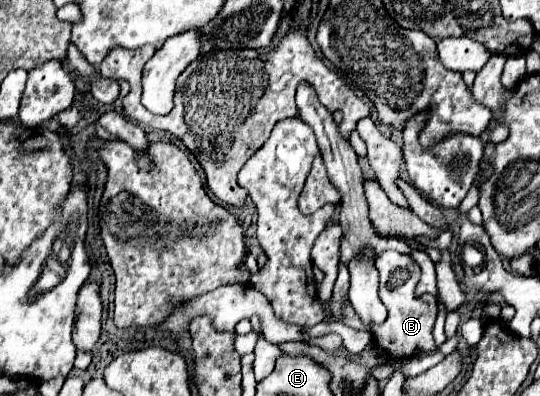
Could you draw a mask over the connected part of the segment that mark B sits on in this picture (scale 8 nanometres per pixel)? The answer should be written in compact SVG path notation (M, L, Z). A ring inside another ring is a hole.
M386 250L376 256L376 268L380 272L380 300L388 308L388 318L380 324L380 328L368 328L361 322L349 300L346 300L342 302L342 324L354 330L368 330L372 334L372 344L380 348L382 356L386 356L388 360L410 358L420 352L434 354L438 348L432 338L432 328L438 316L438 302L430 294L416 296L414 290L420 280L420 266L410 256L404 256L394 250Z

